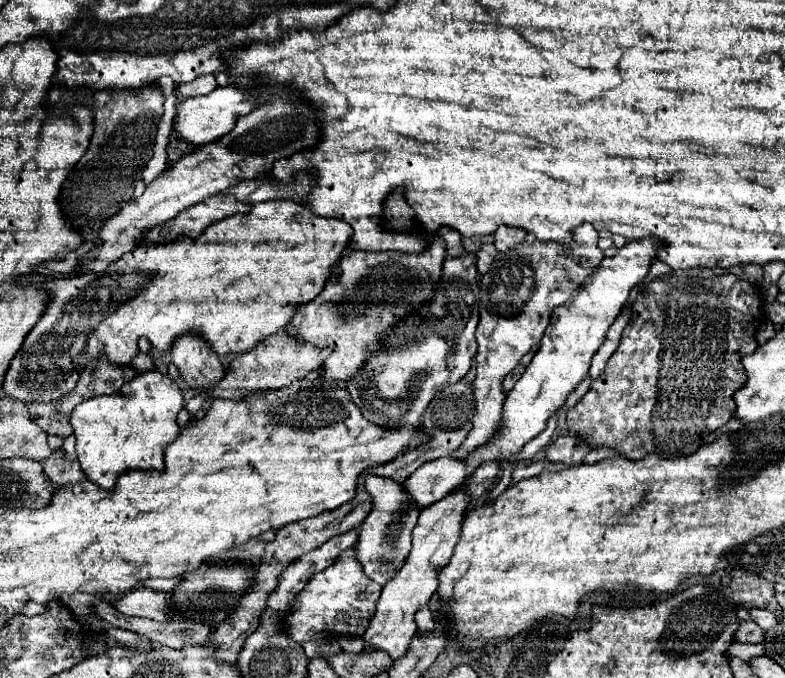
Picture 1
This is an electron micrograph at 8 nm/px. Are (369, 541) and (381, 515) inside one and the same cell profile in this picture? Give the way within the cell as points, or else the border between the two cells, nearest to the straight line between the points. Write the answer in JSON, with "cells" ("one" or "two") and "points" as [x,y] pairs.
{"cells":"one","points":[[372,534]]}

